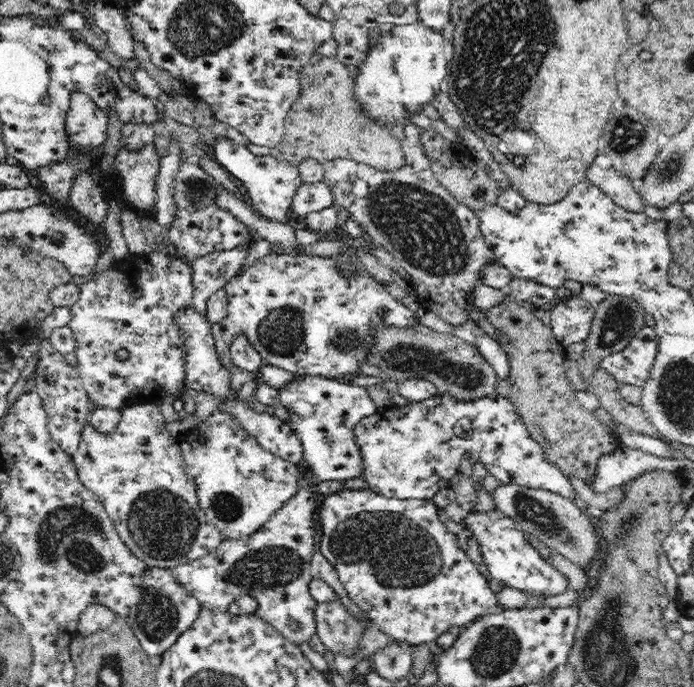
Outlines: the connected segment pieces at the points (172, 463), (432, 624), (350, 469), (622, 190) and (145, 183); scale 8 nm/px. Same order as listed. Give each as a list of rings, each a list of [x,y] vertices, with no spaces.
[[[151,404],[124,407],[116,430],[102,435],[88,424],[79,449],[71,455],[76,478],[101,500],[114,523],[117,535],[132,554],[149,567],[169,569],[213,553],[224,540],[218,529],[207,520],[198,507],[195,488],[186,479],[180,441],[166,431],[166,419],[160,408]]]
[[[345,489],[336,494],[325,496],[322,498],[322,506],[320,522],[323,525],[323,535],[319,544],[319,551],[327,558],[333,567],[337,569],[340,583],[344,585],[344,589],[350,596],[350,600],[358,605],[358,608],[364,612],[365,617],[374,627],[378,628],[388,635],[394,641],[405,641],[412,646],[422,645],[424,643],[436,643],[442,634],[448,634],[451,628],[466,627],[482,616],[498,613],[501,611],[498,598],[490,588],[489,580],[486,576],[480,574],[477,565],[468,558],[466,551],[458,545],[456,536],[452,532],[448,532],[446,525],[438,517],[438,508],[431,500],[418,499],[396,499],[384,496],[374,491],[366,490],[350,490]]]
[[[302,375],[300,382],[280,390],[279,400],[290,409],[291,414],[295,414],[291,416],[290,423],[303,441],[304,458],[315,469],[318,482],[363,477],[364,457],[355,439],[355,426],[378,408],[365,388],[338,379]]]
[[[596,163],[588,170],[588,179],[600,188],[618,205],[632,213],[644,213],[645,200],[637,185],[611,169],[601,169]]]
[[[146,146],[136,154],[121,149],[115,160],[125,181],[125,200],[142,212],[155,204],[154,181],[159,170],[159,156],[154,146]]]

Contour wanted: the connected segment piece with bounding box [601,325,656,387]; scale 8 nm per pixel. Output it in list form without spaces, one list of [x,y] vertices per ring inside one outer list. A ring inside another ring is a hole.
[[[642,326],[630,340],[628,346],[609,354],[601,368],[612,374],[619,384],[642,387],[656,354],[654,327]]]

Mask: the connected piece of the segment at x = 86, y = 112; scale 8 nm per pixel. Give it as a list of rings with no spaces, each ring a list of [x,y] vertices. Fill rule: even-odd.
[[[77,91],[70,94],[66,121],[74,145],[87,148],[102,146],[106,141],[108,115],[88,94]]]

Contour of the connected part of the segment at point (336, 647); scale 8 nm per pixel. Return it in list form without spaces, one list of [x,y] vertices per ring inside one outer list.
[[[332,602],[332,604],[319,604],[316,608],[316,623],[318,623],[318,632],[322,643],[329,651],[334,654],[342,653],[348,657],[358,654],[359,650],[355,647],[362,643],[362,638],[365,634],[365,627],[357,623],[355,618],[351,617],[345,610],[341,602]]]

